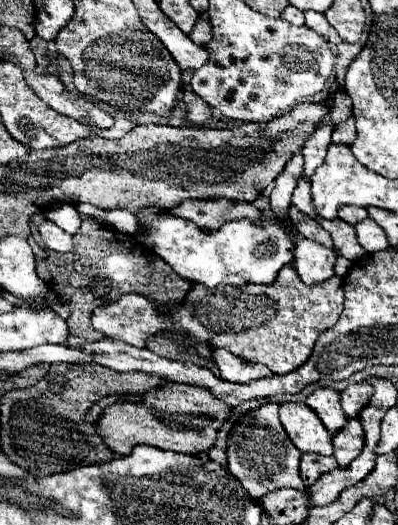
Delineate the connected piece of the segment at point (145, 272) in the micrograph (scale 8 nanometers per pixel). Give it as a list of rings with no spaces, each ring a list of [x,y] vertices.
[[[86,215],[80,216],[82,227],[74,235],[74,249],[70,253],[56,253],[46,249],[46,259],[36,263],[36,271],[48,289],[70,301],[72,315],[68,319],[68,327],[72,333],[68,345],[98,341],[100,337],[94,337],[94,329],[90,327],[90,315],[96,307],[112,303],[118,295],[142,293],[164,307],[176,305],[184,299],[192,283],[180,277],[176,271],[170,271],[170,267],[150,249],[144,249],[144,245],[134,235],[108,229]]]

